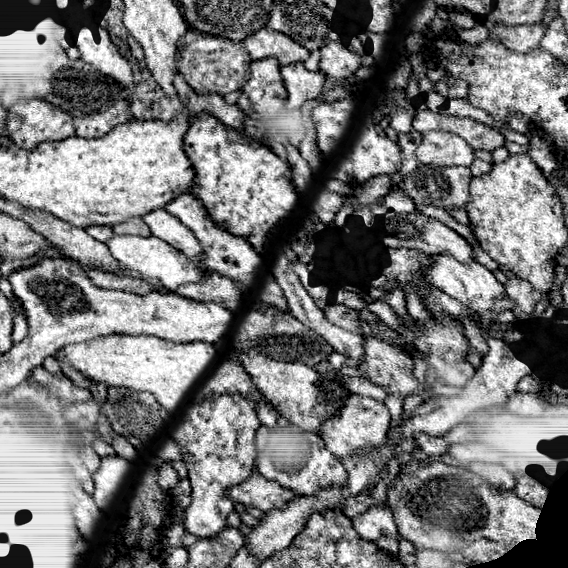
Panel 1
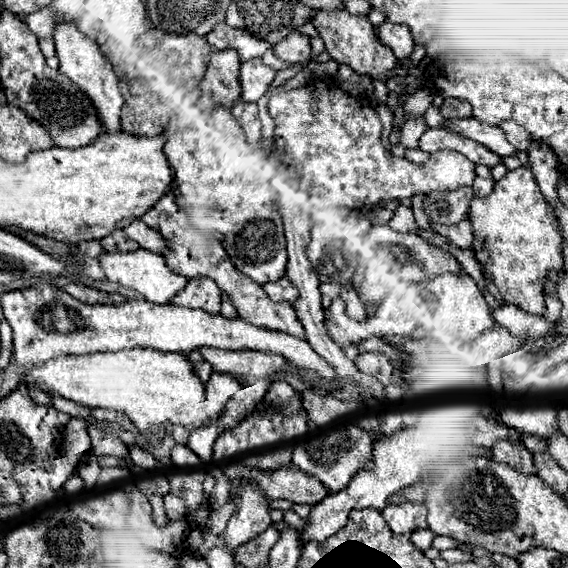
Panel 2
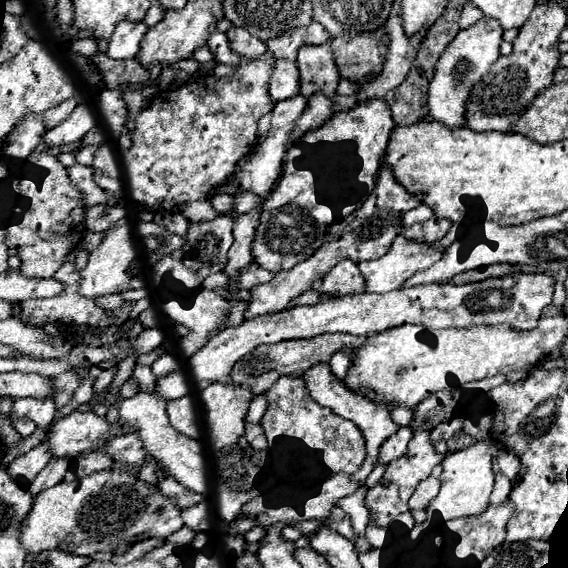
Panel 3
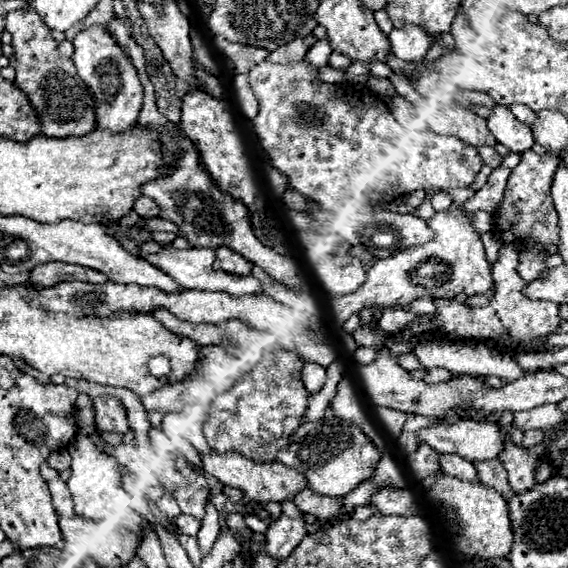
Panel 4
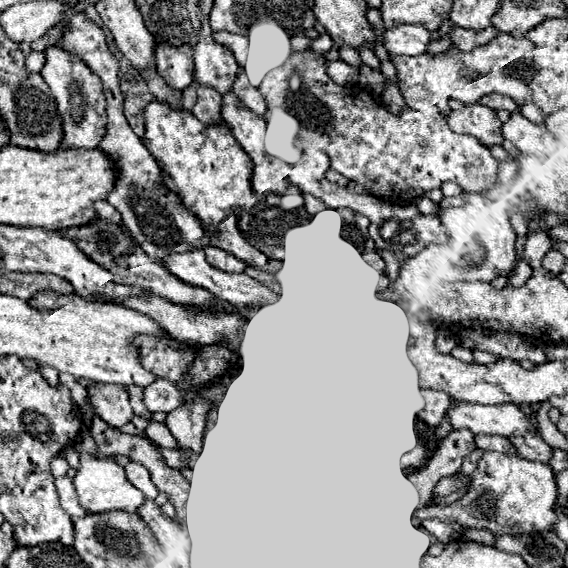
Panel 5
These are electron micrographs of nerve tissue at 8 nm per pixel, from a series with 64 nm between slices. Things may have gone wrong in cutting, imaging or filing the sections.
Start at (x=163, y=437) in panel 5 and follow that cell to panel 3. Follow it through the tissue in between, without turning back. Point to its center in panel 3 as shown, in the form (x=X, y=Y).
(x=394, y=446)

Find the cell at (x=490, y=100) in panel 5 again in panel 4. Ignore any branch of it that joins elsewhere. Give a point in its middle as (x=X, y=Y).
(x=469, y=98)

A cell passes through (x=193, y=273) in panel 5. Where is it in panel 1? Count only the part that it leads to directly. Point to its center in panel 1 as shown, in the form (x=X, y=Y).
(x=154, y=259)

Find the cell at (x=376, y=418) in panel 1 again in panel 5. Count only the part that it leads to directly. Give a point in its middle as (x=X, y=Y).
(x=431, y=406)

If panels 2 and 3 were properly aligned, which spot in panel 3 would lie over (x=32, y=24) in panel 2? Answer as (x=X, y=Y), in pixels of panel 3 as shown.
(x=526, y=9)

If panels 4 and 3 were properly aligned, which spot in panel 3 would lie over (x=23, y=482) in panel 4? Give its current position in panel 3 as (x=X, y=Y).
(x=538, y=481)

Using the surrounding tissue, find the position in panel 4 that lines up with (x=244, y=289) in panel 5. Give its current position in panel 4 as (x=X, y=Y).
(x=252, y=287)

